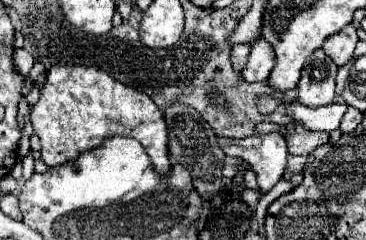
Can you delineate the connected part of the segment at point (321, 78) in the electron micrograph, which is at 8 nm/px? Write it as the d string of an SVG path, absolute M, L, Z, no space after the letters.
M316 49L304 63L298 83L298 101L308 107L322 107L334 103L336 65L322 49Z

